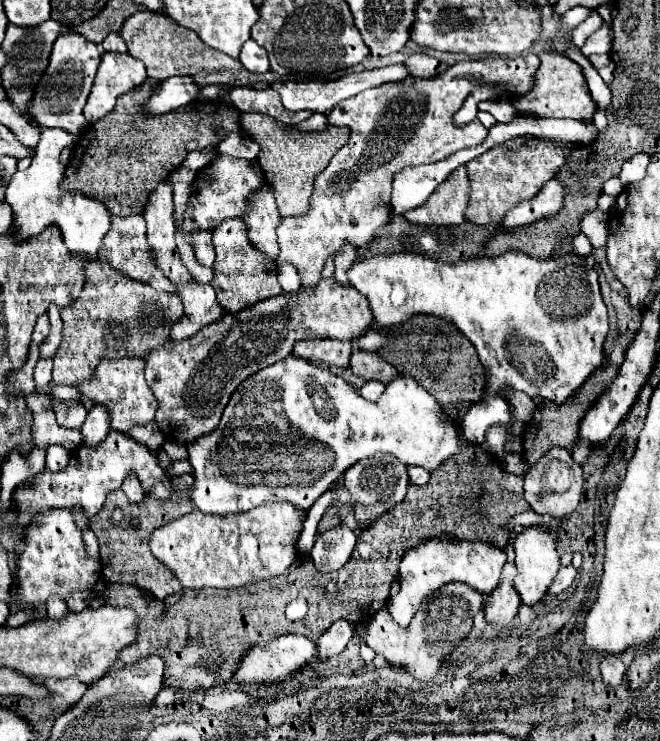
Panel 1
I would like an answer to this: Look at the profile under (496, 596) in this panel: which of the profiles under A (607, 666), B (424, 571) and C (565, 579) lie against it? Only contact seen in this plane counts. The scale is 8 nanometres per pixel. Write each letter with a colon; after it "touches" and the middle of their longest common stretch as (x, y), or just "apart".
A: apart
B: touches (495, 588)
C: apart

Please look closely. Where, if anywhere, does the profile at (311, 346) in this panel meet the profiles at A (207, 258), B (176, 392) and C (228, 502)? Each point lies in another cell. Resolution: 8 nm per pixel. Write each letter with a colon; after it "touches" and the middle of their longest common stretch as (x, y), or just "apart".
A: apart
B: touches (321, 337)
C: touches (301, 357)

